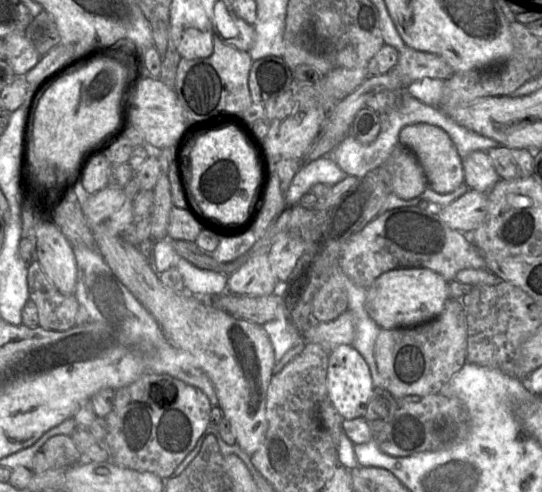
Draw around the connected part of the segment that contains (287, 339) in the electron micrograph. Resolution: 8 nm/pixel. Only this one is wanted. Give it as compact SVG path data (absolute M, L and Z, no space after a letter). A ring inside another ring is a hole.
M275 319L262 325L266 331L275 355L275 361L280 360L283 355L296 345L306 342L290 319Z

